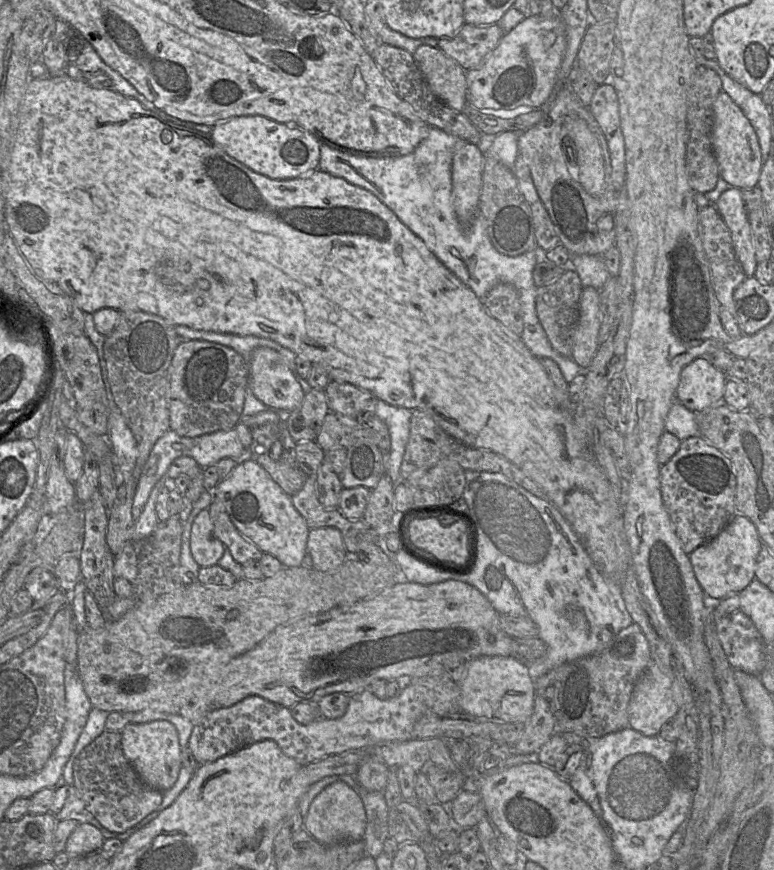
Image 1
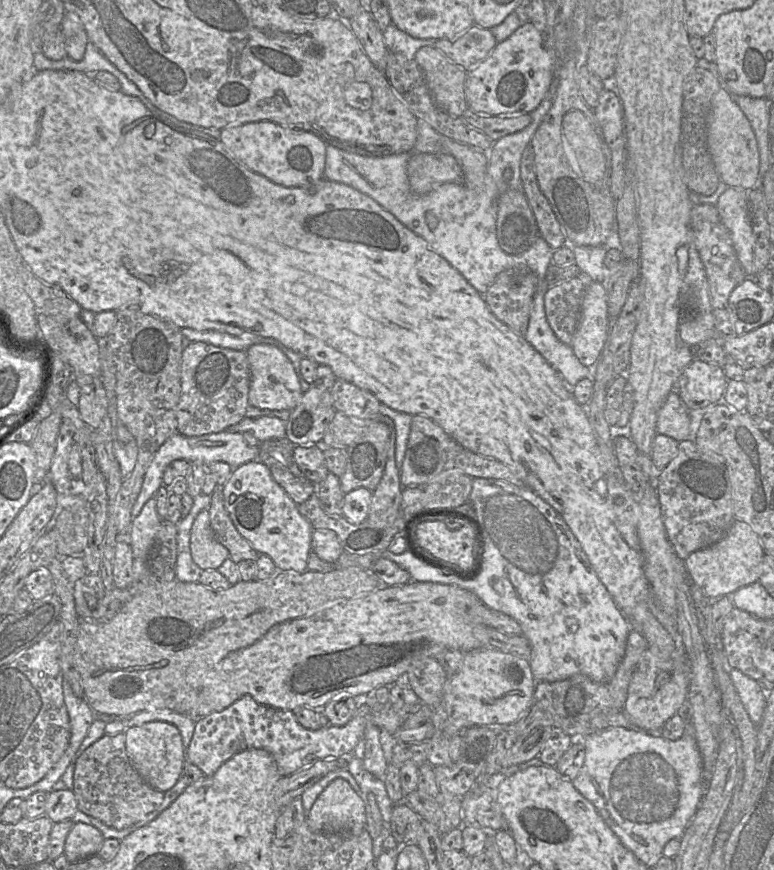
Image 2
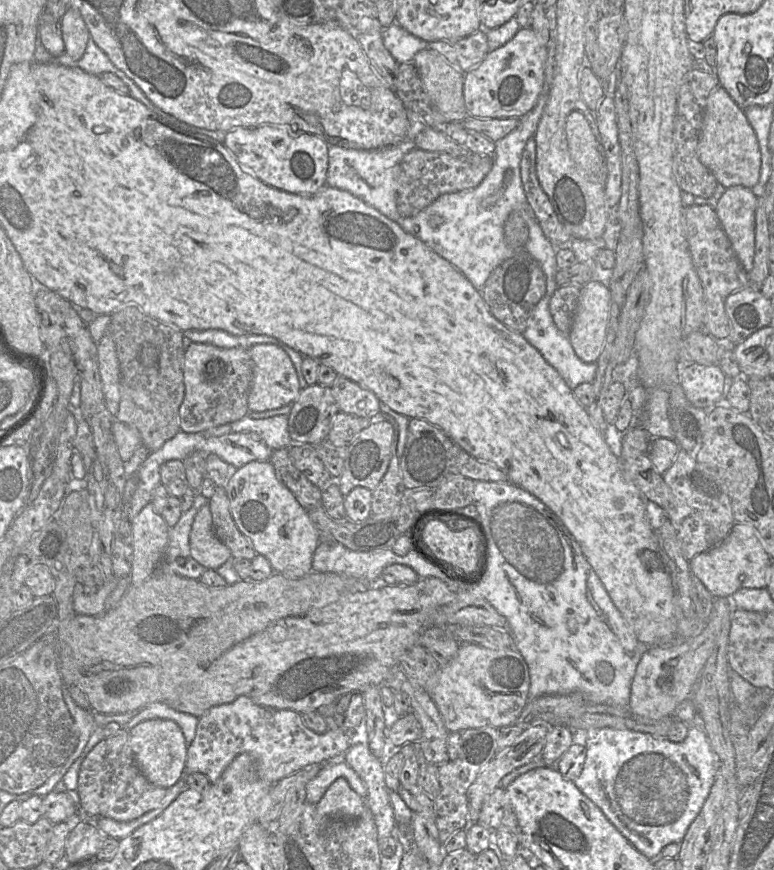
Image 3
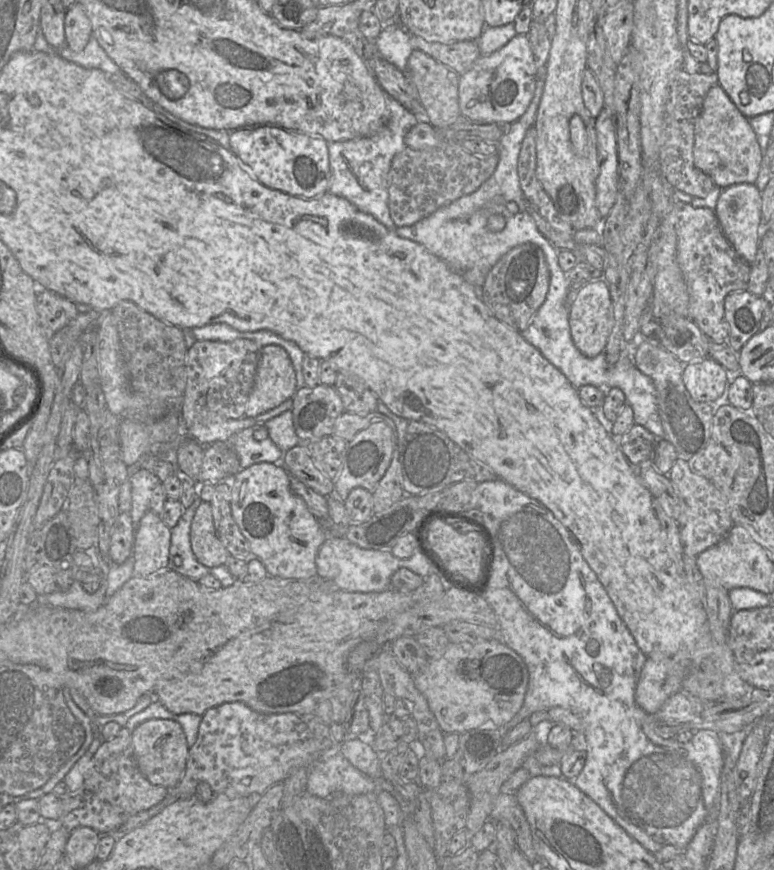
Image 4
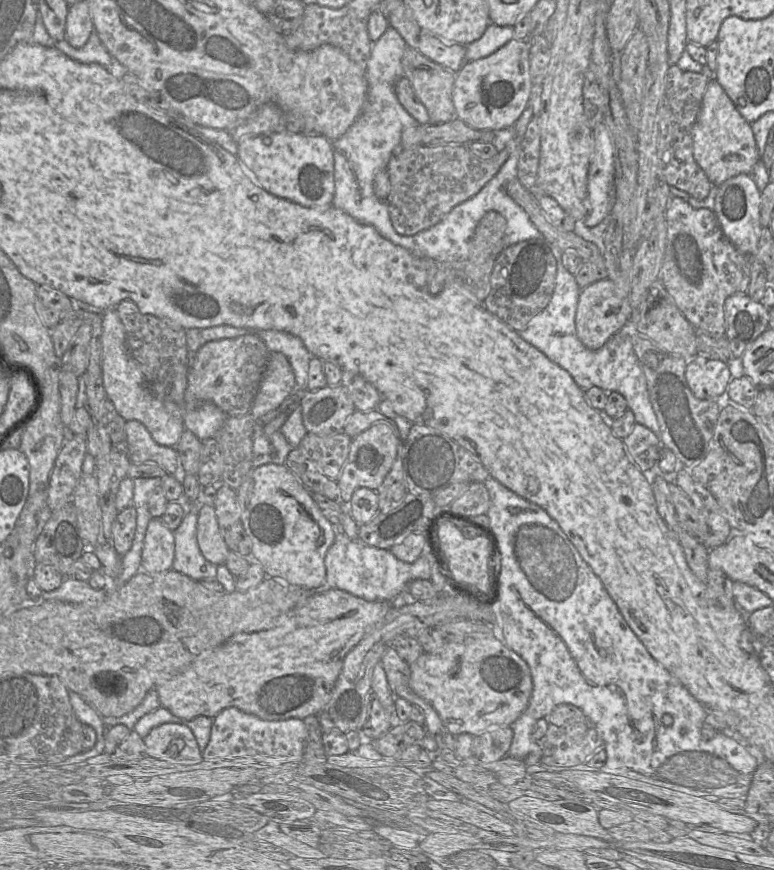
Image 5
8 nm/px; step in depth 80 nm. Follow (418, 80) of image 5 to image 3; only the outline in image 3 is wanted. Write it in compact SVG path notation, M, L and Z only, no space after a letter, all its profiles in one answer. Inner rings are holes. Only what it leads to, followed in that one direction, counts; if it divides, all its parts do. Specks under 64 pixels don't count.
M432 49L420 50L413 58L432 106L447 122L463 120L467 111L463 98L464 74Z

